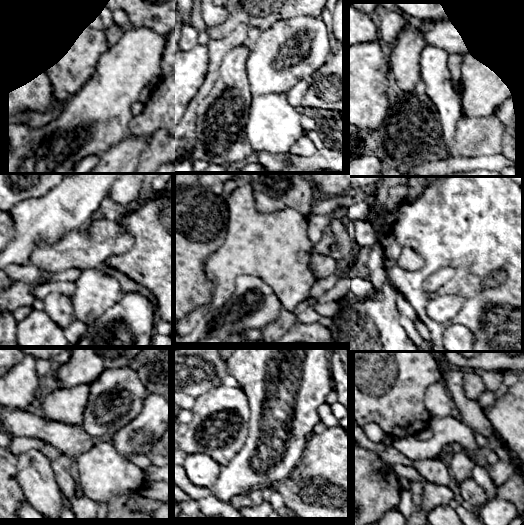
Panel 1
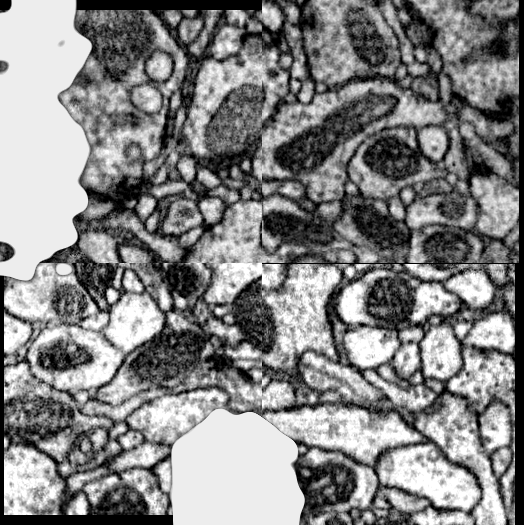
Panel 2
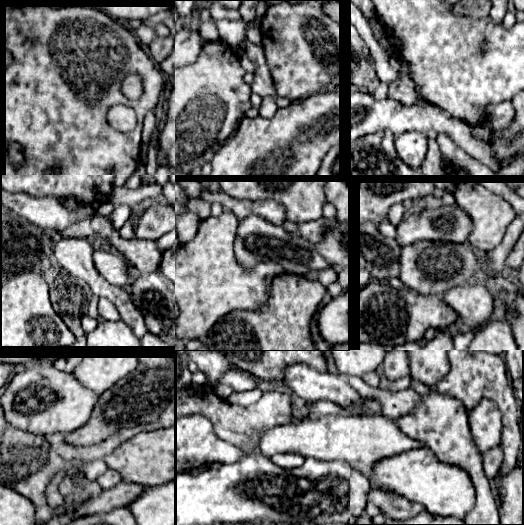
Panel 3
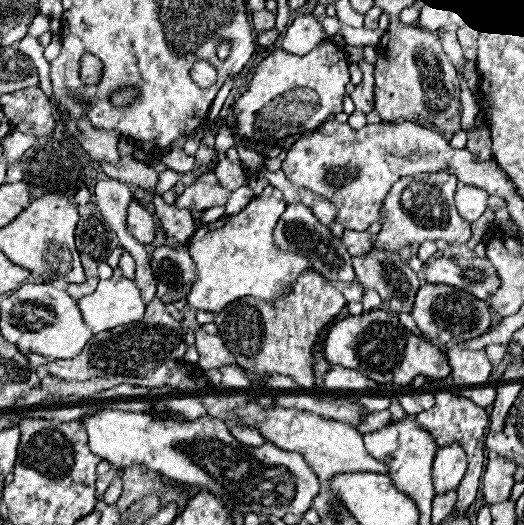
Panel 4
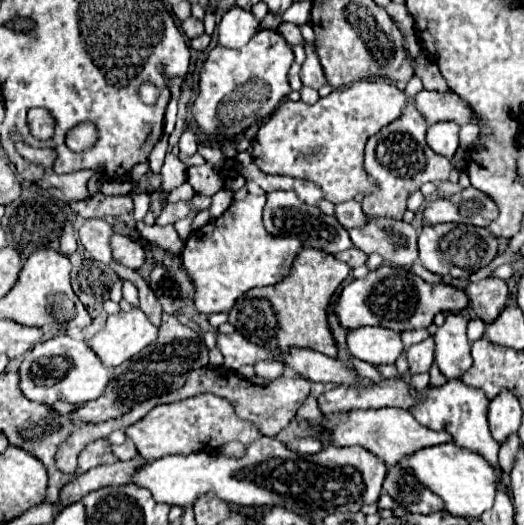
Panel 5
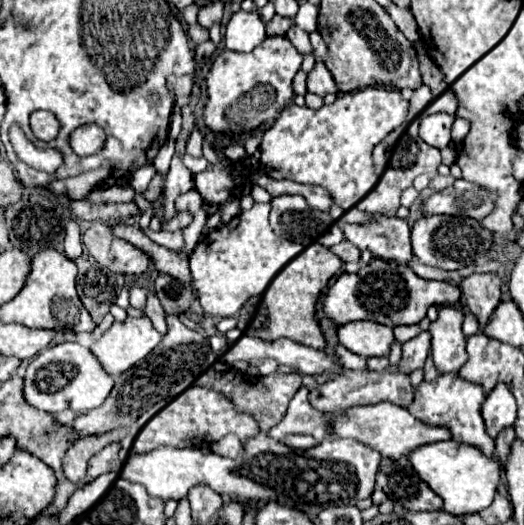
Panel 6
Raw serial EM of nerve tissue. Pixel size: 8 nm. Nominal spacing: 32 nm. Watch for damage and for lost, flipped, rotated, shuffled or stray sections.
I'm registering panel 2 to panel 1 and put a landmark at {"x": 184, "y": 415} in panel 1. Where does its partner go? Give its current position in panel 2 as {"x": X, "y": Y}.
{"x": 405, "y": 194}

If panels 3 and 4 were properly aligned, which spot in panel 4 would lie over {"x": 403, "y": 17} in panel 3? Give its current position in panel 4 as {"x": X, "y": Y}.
{"x": 504, "y": 76}

